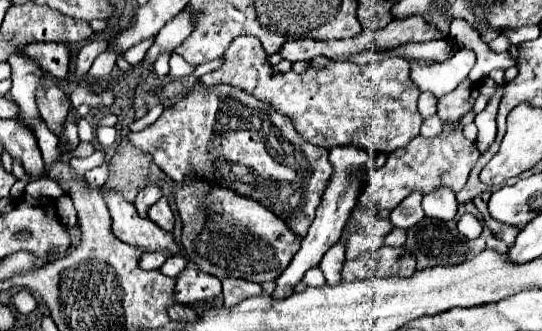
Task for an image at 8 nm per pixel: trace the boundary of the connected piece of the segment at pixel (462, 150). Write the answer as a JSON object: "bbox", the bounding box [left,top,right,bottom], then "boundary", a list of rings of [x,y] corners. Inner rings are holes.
{"bbox":[358,78,480,214],"boundary":[[[466,78],[462,84],[458,84],[458,88],[454,88],[454,92],[442,96],[438,100],[438,116],[444,122],[444,132],[436,138],[418,136],[406,148],[390,152],[386,164],[382,168],[376,168],[370,174],[358,204],[376,214],[378,210],[392,212],[412,192],[420,192],[422,196],[426,196],[440,186],[448,186],[454,192],[460,192],[468,180],[472,166],[476,164],[476,160],[480,156],[480,152],[474,142],[464,138],[462,126],[458,122],[462,120],[464,114],[468,114],[472,110],[474,102],[480,94],[478,88],[480,88],[480,82],[472,82]]]}

